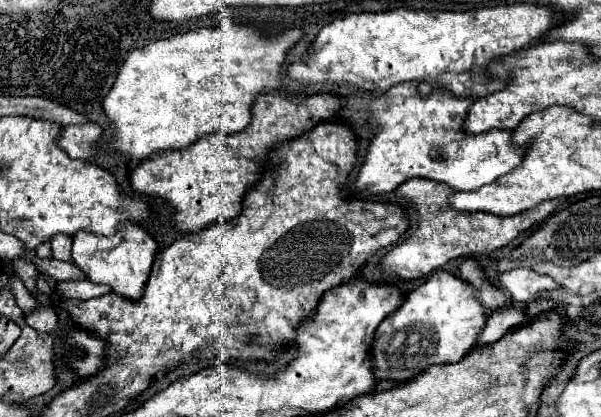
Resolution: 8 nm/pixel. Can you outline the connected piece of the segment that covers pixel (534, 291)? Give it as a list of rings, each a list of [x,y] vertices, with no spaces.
[[[513,269],[499,275],[501,285],[513,295],[515,301],[533,301],[541,291],[559,289],[547,275],[537,275],[533,269]]]

